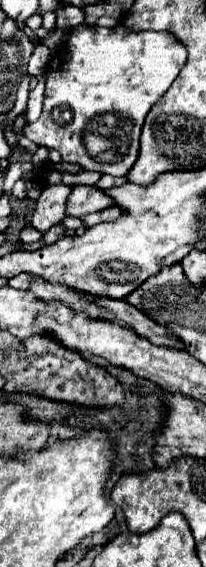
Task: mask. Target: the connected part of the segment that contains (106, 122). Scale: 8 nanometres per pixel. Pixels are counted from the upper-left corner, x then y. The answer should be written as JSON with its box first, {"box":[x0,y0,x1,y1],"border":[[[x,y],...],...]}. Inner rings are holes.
{"box":[25,25,187,177],"border":[[[77,25],[71,29],[65,47],[61,47],[45,71],[45,103],[41,117],[25,125],[25,135],[37,143],[57,149],[63,161],[83,165],[87,171],[101,171],[115,177],[127,175],[139,157],[139,137],[145,115],[171,87],[185,65],[187,49],[163,31],[129,31],[123,25],[97,27]]]}

